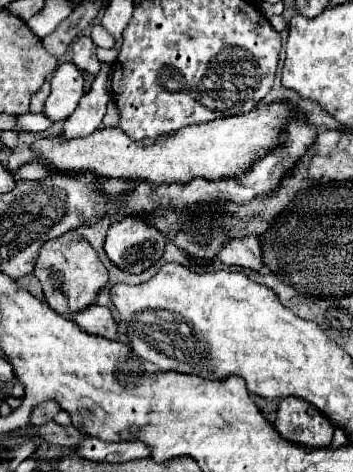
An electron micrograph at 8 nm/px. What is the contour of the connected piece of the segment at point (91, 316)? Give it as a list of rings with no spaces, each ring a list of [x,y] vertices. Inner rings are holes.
[[[93,304],[93,306],[87,306],[85,310],[75,312],[73,316],[69,314],[69,318],[89,334],[97,334],[97,336],[103,336],[103,338],[109,338],[109,340],[117,338],[117,324],[111,318],[107,308]]]

